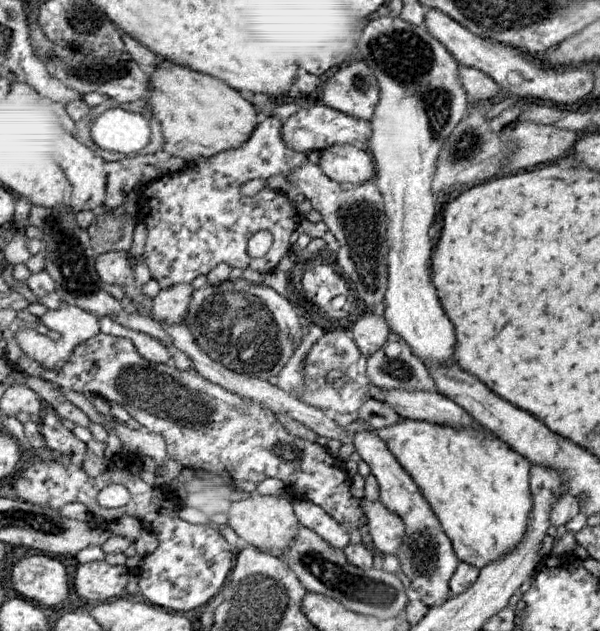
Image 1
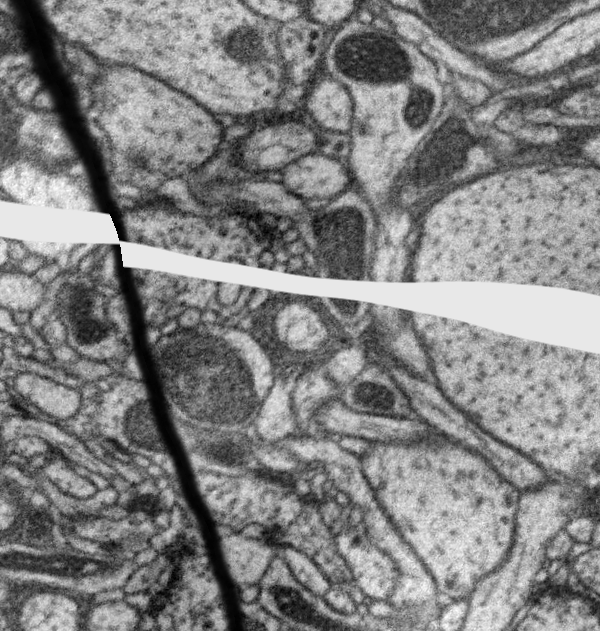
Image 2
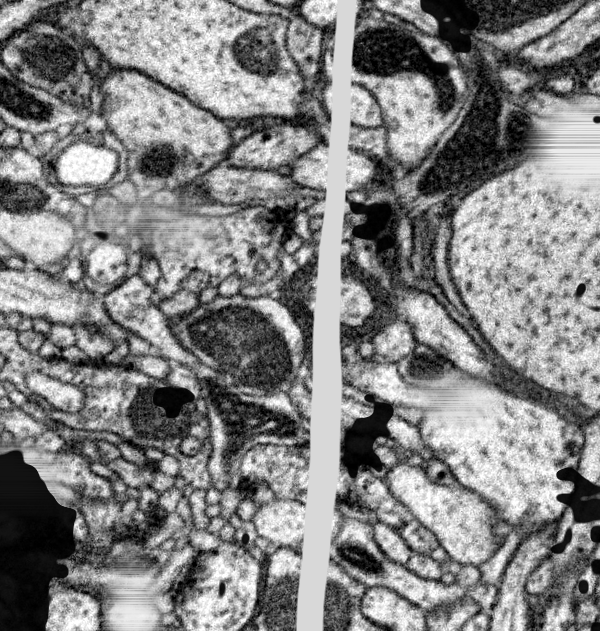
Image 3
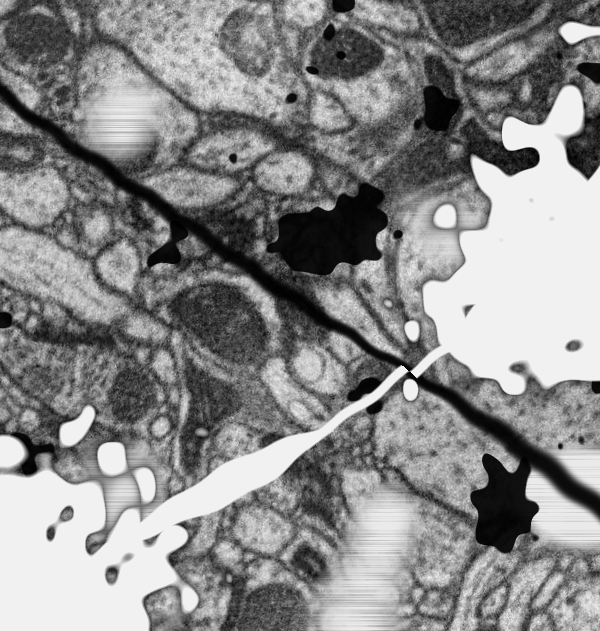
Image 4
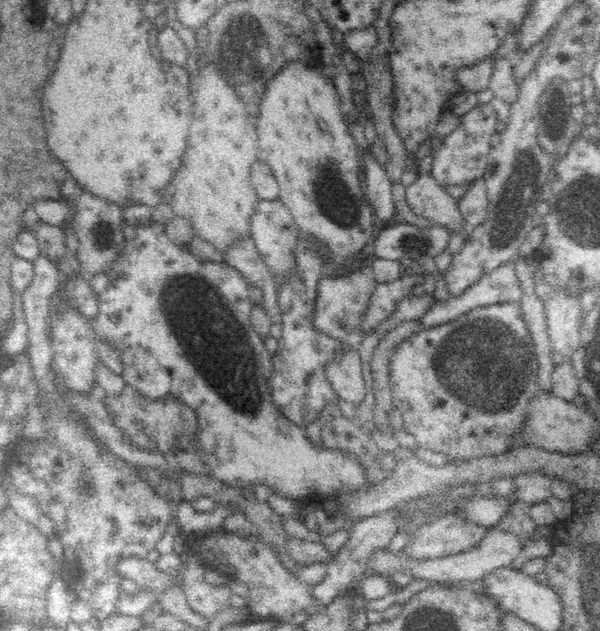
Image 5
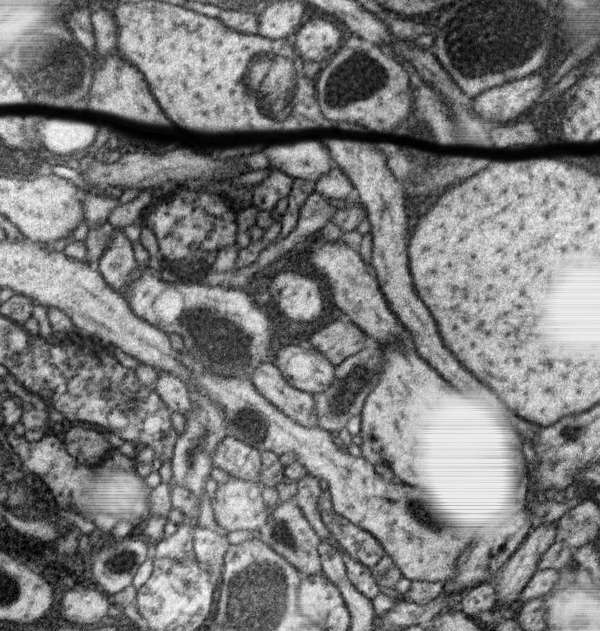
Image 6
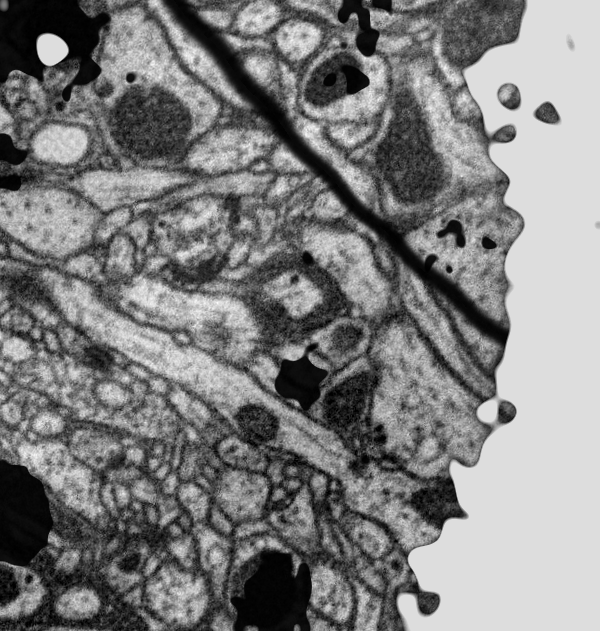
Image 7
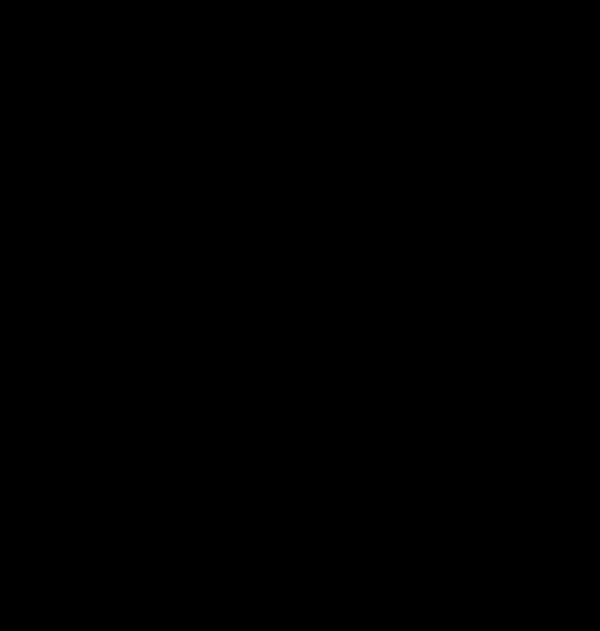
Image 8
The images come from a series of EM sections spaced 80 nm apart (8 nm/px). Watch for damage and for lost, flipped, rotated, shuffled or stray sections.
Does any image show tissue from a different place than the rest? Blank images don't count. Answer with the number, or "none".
5

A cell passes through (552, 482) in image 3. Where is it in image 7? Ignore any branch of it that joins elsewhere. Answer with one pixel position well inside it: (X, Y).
(421, 415)

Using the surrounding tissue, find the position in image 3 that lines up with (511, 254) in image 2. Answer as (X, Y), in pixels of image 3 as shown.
(544, 251)

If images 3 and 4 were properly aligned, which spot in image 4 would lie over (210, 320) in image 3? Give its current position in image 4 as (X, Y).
(193, 295)

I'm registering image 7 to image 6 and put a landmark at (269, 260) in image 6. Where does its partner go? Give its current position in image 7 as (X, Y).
(278, 262)

